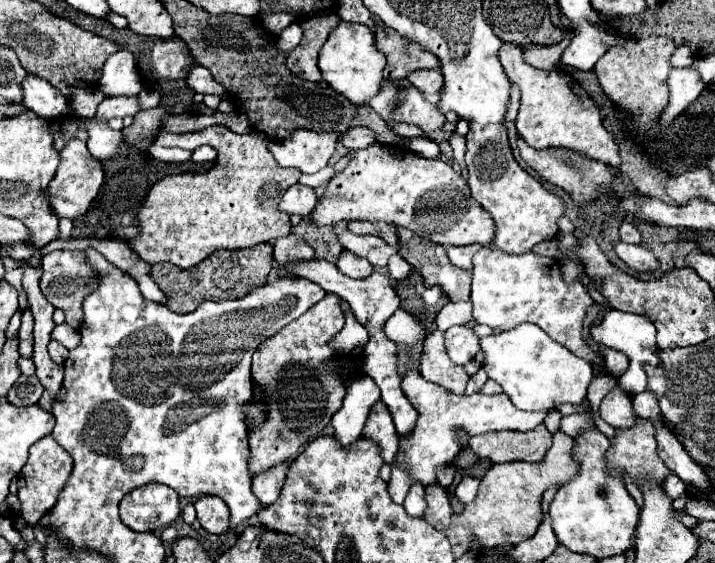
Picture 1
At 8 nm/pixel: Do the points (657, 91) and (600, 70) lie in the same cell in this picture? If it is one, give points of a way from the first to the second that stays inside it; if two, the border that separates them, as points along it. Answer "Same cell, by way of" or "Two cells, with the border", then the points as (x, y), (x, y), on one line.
Same cell, by way of (623, 92)

